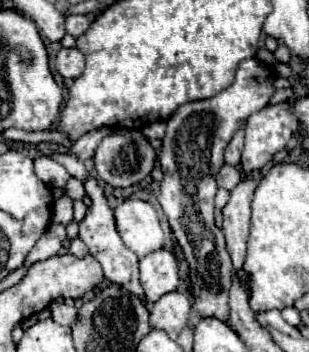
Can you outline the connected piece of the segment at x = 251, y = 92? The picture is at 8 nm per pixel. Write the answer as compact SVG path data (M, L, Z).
M245 59L237 69L235 81L227 89L215 97L185 103L167 119L167 131L159 151L165 179L157 199L189 263L191 291L195 295L193 311L201 317L229 319L229 289L233 279L233 265L225 249L225 237L213 221L213 197L217 193L215 173L225 163L223 151L233 133L243 127L251 113L267 107L269 97L275 93L273 81L273 69L257 59Z

